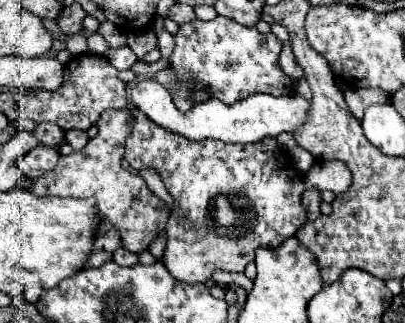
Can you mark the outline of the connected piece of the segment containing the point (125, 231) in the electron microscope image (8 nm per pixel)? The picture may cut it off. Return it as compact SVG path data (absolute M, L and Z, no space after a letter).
M128 109L104 111L102 117L98 119L98 135L90 141L90 155L88 151L74 151L70 155L60 155L56 169L48 171L38 179L32 179L30 191L38 197L46 195L78 197L78 199L94 197L98 217L108 219L118 229L122 247L132 253L140 253L148 249L152 239L164 231L170 209L162 199L158 199L150 191L142 177L122 167L124 143L130 131L132 131L132 113Z

